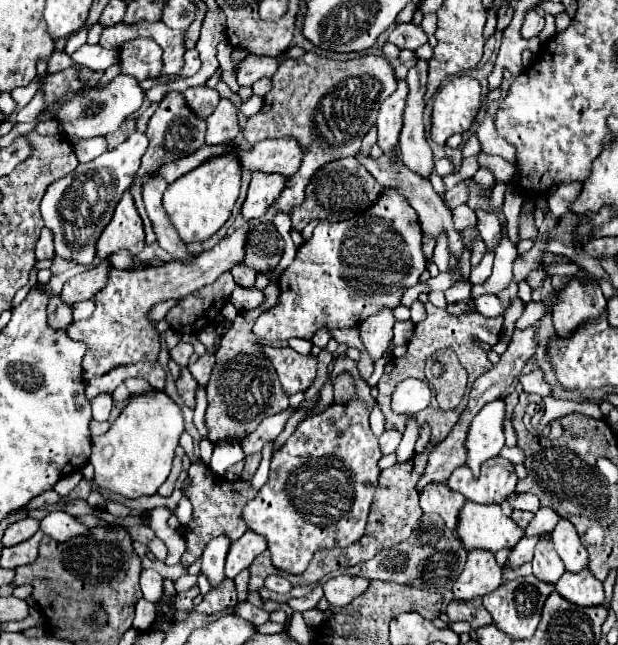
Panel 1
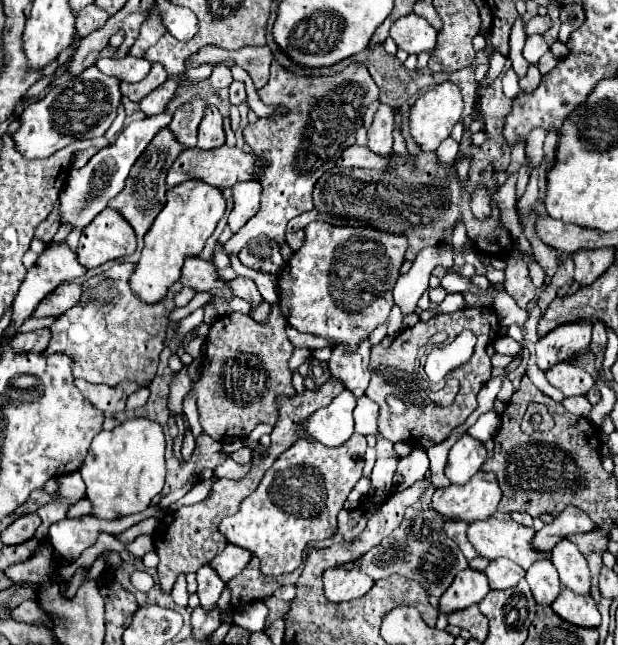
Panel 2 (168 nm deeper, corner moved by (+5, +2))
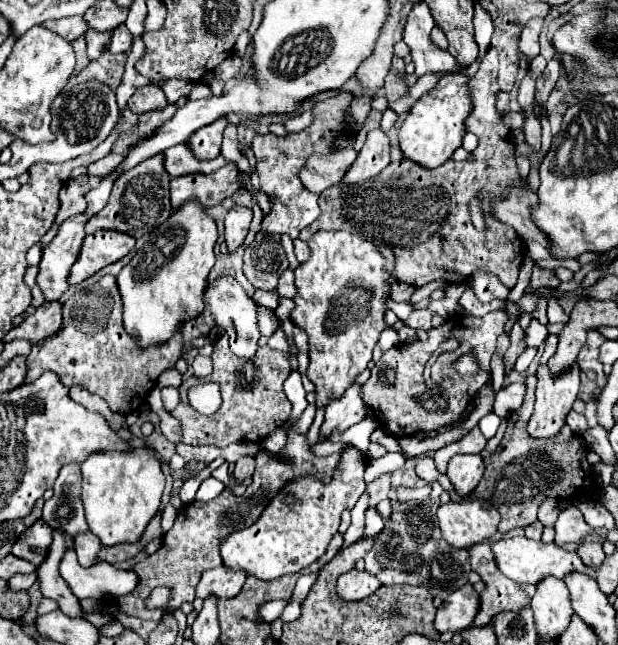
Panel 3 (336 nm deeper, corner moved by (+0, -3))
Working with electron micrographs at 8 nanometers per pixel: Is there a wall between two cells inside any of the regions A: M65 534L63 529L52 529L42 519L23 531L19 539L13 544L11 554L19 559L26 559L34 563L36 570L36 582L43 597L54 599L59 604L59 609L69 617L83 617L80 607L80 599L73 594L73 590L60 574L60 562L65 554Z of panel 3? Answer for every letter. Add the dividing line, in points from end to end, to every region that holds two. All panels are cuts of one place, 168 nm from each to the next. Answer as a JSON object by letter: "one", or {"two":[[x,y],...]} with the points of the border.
{"A":{"two":[[54,529],[46,554],[38,566]]}}

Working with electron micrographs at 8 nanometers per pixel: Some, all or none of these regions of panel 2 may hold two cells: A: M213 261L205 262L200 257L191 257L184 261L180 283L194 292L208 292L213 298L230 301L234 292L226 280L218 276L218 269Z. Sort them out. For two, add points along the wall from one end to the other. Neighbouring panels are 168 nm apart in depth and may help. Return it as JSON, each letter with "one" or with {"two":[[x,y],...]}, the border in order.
{"A":"one"}

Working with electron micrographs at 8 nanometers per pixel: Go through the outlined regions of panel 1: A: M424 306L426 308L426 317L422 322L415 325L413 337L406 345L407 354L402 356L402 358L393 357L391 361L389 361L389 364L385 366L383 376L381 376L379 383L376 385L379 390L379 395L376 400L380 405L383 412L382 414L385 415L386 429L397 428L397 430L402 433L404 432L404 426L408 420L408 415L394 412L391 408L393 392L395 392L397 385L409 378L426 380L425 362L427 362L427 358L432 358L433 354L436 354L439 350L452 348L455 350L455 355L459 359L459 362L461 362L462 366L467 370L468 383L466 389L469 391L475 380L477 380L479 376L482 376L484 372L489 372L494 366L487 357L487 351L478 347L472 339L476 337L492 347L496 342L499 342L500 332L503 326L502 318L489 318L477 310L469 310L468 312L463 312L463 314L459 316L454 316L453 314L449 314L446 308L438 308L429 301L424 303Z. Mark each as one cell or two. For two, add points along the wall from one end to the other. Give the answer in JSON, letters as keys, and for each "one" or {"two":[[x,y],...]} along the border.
{"A":"one"}

